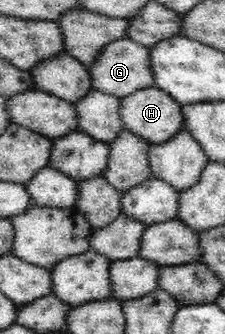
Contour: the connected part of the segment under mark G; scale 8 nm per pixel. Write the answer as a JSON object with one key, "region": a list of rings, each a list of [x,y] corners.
{"region":[[[128,38],[109,42],[103,48],[103,52],[97,56],[97,60],[88,68],[93,89],[119,99],[125,98],[141,88],[153,88],[153,82],[155,82],[149,48]]]}

